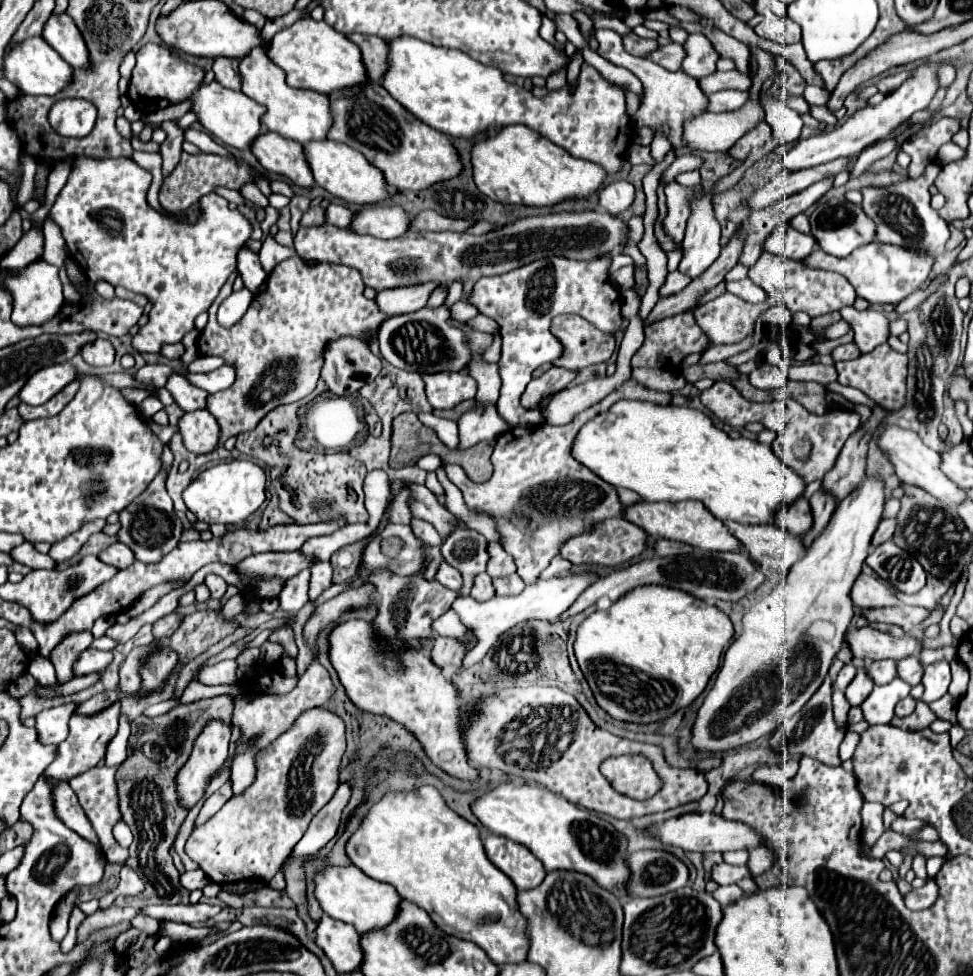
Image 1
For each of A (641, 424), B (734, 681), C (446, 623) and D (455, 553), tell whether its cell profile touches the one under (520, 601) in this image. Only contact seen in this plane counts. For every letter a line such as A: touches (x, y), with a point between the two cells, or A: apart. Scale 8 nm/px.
A: apart
B: apart
C: touches (458, 617)
D: touches (463, 595)

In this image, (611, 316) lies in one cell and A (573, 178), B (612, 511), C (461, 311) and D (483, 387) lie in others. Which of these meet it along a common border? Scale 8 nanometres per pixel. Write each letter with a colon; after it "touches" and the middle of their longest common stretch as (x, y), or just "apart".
A: apart
B: touches (524, 427)
C: touches (472, 305)
D: touches (501, 383)

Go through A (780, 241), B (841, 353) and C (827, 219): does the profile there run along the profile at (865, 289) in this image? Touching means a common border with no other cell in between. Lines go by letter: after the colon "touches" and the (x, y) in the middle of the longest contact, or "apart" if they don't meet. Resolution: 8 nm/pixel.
A: touches (811, 253)
B: apart
C: touches (848, 254)

